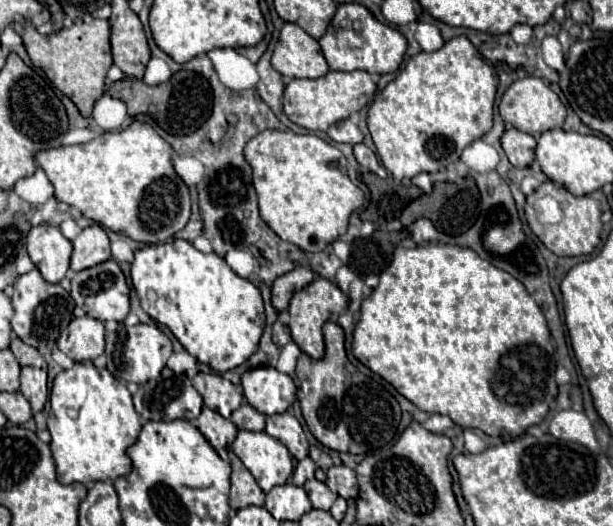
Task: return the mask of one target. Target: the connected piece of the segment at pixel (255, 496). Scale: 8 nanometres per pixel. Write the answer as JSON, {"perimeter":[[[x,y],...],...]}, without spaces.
{"perimeter":[[[231,452],[229,454],[231,466],[233,466],[233,474],[231,474],[231,496],[229,496],[229,504],[233,510],[245,508],[245,506],[263,506],[265,502],[265,494],[263,490],[257,486],[255,478],[251,476],[251,472],[243,466],[243,462]]]}

